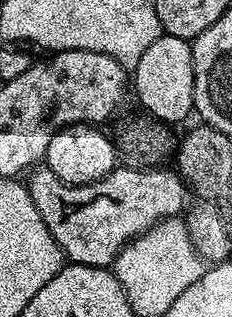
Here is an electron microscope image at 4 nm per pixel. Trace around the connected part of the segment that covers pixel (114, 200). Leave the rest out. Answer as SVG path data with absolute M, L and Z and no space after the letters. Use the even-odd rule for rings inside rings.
M44 164L31 169L28 174L28 189L30 199L34 202L36 212L40 212L40 220L44 220L46 233L67 254L71 263L79 262L85 266L113 267L118 259L118 253L126 247L133 238L137 238L146 230L153 228L163 218L177 218L187 209L188 191L177 169L139 168L129 164L119 165L110 174L105 174L100 180L70 186L56 172L52 172Z

